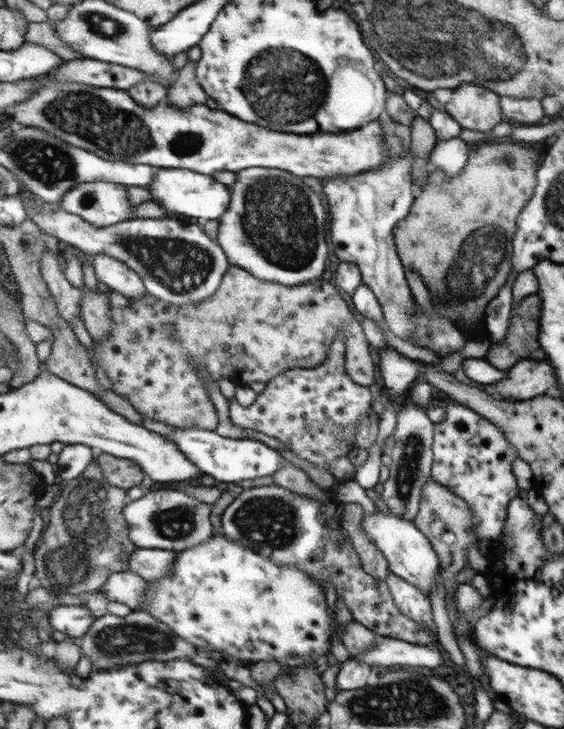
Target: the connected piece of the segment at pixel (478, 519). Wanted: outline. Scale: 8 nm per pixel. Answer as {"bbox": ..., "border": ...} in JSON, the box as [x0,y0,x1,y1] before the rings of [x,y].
{"bbox":[432,395,519,548],"border":[[[445,395],[443,407],[446,415],[435,428],[435,462],[432,478],[462,498],[472,508],[472,522],[476,534],[485,548],[500,538],[502,526],[508,518],[508,504],[518,497],[518,483],[512,474],[512,462],[519,452],[492,420],[482,418],[475,409],[463,405]]]}

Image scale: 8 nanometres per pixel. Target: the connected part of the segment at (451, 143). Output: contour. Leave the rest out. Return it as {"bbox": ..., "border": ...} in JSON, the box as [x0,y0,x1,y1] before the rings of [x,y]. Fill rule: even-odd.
{"bbox":[427,136,468,176],"border":[[[459,136],[448,140],[437,140],[428,155],[427,164],[444,172],[446,176],[458,176],[468,163],[468,144]]]}

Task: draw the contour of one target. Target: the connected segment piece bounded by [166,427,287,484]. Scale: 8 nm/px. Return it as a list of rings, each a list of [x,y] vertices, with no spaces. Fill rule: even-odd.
[[[179,427],[177,431],[166,435],[166,438],[172,440],[172,442],[176,442],[180,446],[180,450],[192,460],[192,464],[198,466],[200,472],[212,476],[220,484],[226,482],[239,483],[241,480],[252,480],[254,478],[262,478],[262,476],[270,476],[284,462],[287,462],[279,450],[273,449],[261,441],[251,438],[244,438],[244,440],[224,438],[215,430],[209,431],[196,427]]]

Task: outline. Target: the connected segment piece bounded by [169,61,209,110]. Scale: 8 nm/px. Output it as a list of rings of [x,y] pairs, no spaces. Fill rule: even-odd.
[[[188,61],[181,69],[181,76],[170,88],[169,102],[176,108],[192,108],[194,104],[205,104],[208,95],[196,80],[196,62]]]

